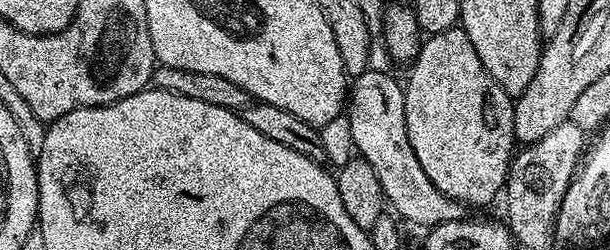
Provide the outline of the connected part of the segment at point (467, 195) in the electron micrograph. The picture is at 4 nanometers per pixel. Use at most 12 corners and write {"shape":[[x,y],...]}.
{"shape":[[468,34],[427,35],[404,80],[416,159],[465,206],[499,199],[514,100]]}

